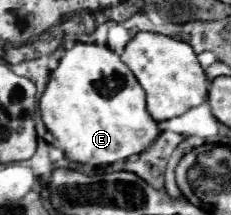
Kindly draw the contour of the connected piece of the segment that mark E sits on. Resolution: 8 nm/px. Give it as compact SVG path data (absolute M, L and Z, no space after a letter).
M75 43L71 49L67 49L59 61L59 67L51 73L47 89L39 101L39 109L47 131L53 135L53 145L63 149L73 161L95 167L111 165L143 153L159 135L157 121L153 121L145 107L145 91L121 57L105 45Z

